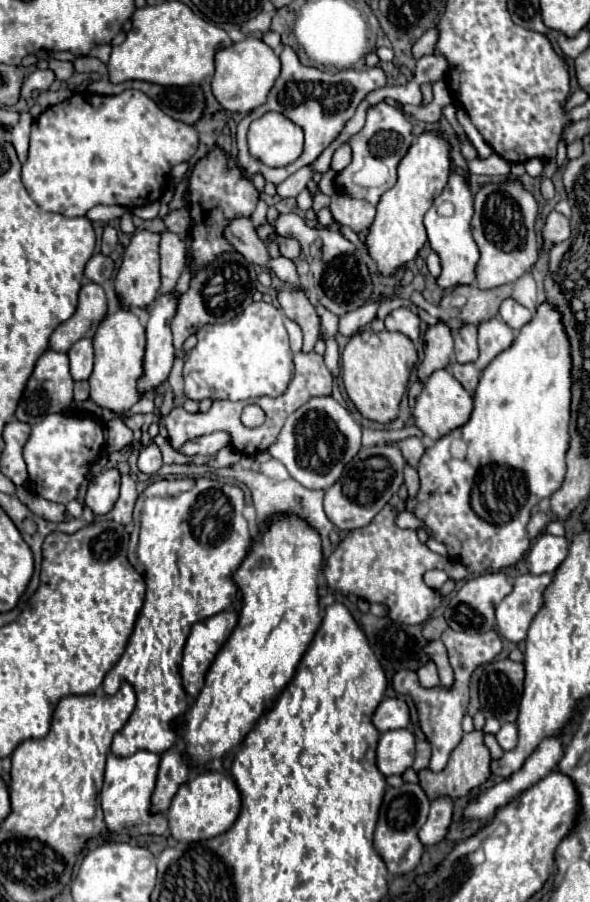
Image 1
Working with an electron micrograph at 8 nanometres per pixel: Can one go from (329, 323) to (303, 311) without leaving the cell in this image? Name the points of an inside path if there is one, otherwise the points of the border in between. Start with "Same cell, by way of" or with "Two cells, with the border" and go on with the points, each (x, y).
Two cells, with the border (318, 307), (317, 313), (320, 317), (321, 328), (320, 337)

